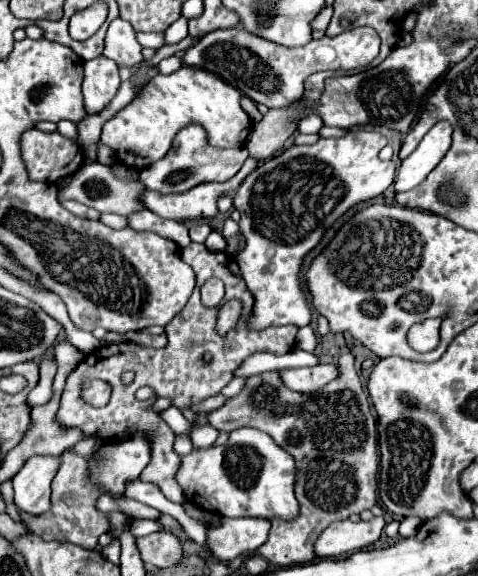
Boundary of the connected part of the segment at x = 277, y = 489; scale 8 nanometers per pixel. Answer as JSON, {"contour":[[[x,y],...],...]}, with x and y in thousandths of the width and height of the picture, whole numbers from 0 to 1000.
{"contour":[[[529,741],[487,748],[471,773],[437,776],[429,783],[404,780],[400,790],[379,793],[370,835],[387,852],[387,866],[416,884],[458,891],[467,898],[538,898],[613,905],[626,894],[617,866],[617,800],[596,786],[559,752]]]}

